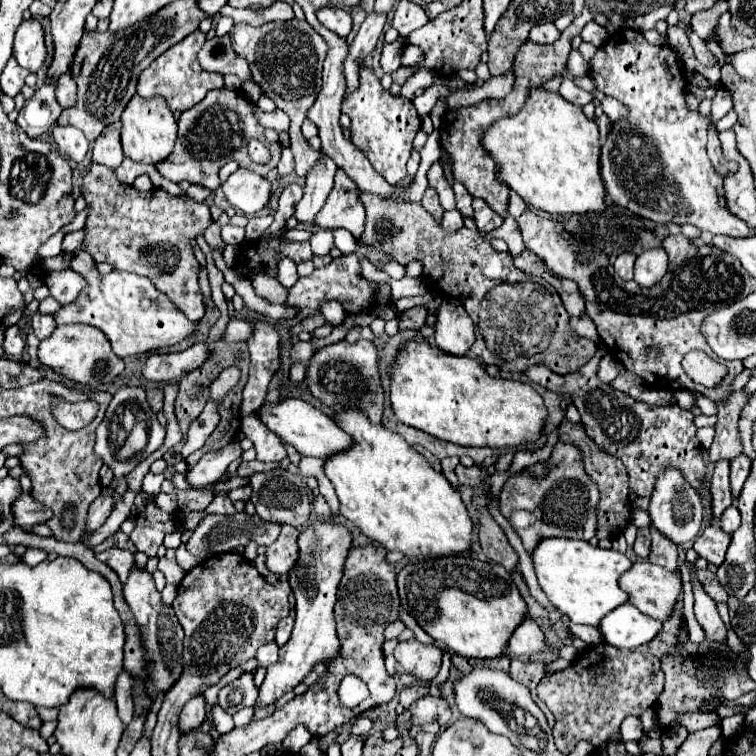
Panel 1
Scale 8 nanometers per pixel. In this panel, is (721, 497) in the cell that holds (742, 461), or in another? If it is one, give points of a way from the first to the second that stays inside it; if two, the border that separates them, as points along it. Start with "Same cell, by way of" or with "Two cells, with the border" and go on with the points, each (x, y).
Two cells, with the border (731, 460), (729, 466), (729, 480), (731, 485), (731, 492), (734, 499)

